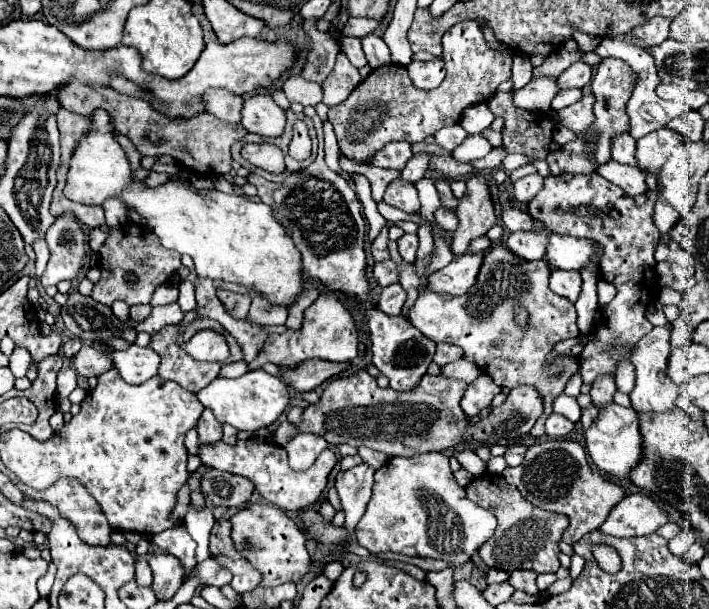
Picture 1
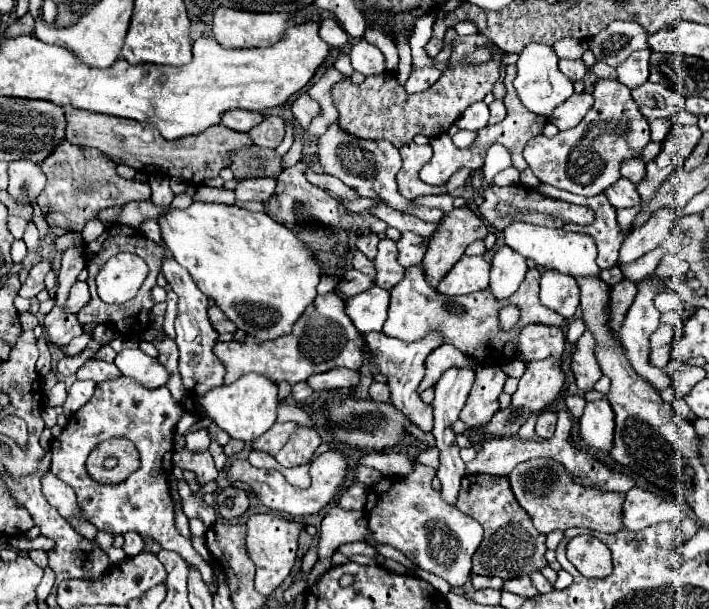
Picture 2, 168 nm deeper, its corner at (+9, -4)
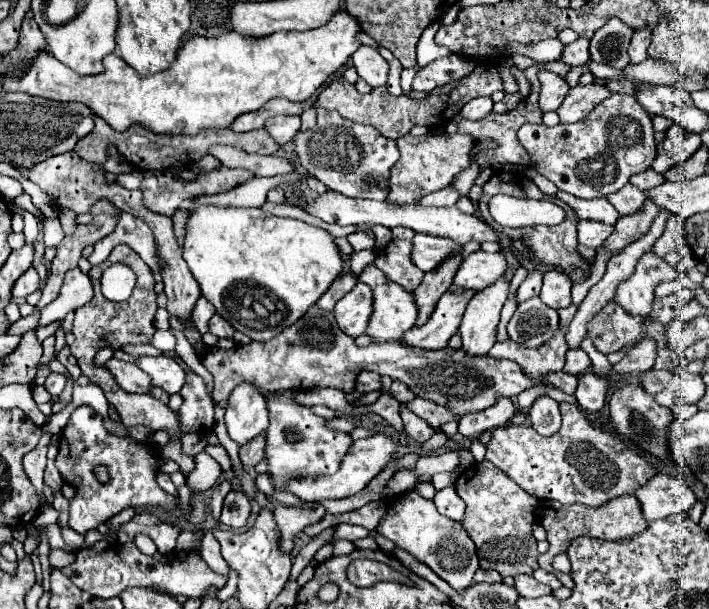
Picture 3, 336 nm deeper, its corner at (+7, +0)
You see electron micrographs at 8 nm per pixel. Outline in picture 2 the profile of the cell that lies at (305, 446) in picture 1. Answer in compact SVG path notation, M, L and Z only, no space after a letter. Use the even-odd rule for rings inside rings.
M299 428L297 432L291 434L289 442L279 450L275 460L285 468L305 464L305 462L309 462L313 458L319 444L321 444L321 438L319 438L319 434L315 430Z

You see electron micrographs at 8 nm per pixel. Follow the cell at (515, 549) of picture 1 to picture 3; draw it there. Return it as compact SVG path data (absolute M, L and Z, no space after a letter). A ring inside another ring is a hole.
M487 460L463 470L455 482L455 490L467 504L463 528L477 546L481 568L497 570L501 576L513 578L517 574L533 574L539 568L537 540L531 536L537 498L511 482L507 474Z

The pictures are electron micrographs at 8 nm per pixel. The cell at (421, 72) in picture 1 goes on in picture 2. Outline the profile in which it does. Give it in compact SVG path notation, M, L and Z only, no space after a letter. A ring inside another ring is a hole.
M425 66L425 68L415 68L409 76L409 80L405 82L405 90L409 94L415 94L415 92L423 92L427 90L429 86L433 86L439 78L439 70L435 66Z

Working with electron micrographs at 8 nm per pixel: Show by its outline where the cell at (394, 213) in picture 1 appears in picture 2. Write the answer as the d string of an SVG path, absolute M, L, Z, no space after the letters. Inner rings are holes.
M313 168L307 170L307 178L313 182L313 184L321 184L321 188L325 188L329 194L333 194L333 198L347 198L347 200L357 200L359 194L355 188L343 184L339 178L335 176L329 176L329 174L319 174L315 172Z

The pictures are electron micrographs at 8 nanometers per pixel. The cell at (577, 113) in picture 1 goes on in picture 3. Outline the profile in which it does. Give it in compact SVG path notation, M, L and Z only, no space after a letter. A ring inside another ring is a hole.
M577 84L575 88L569 90L569 94L563 100L563 104L559 106L557 114L563 124L579 122L597 106L597 102L603 102L603 98L607 98L609 94L611 94L611 90L607 86Z

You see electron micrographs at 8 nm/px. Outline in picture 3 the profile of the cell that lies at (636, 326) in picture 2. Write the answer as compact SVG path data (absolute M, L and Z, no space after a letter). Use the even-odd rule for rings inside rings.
M653 250L639 258L631 278L619 284L615 300L633 316L647 316L653 304L653 290L665 280L675 280L677 272L663 258L655 256Z

